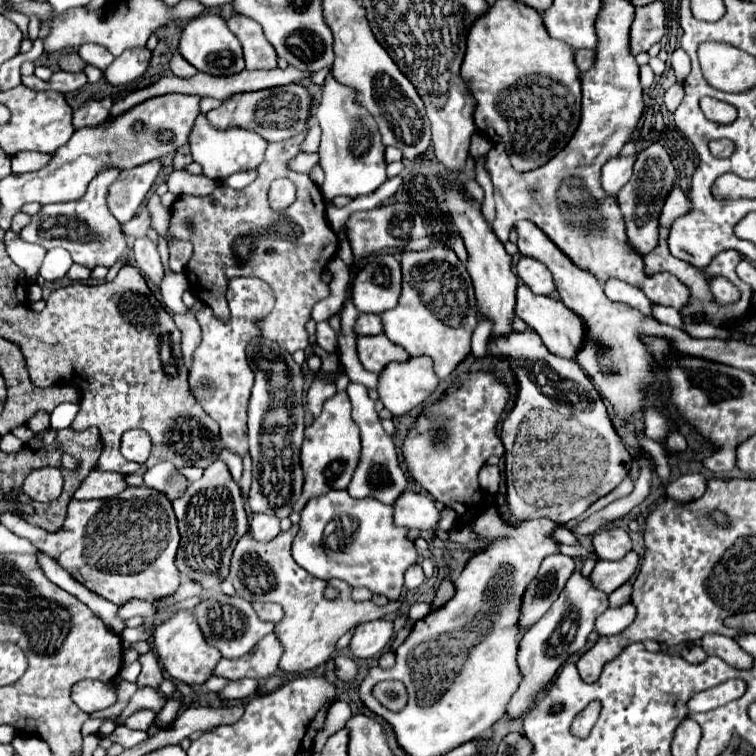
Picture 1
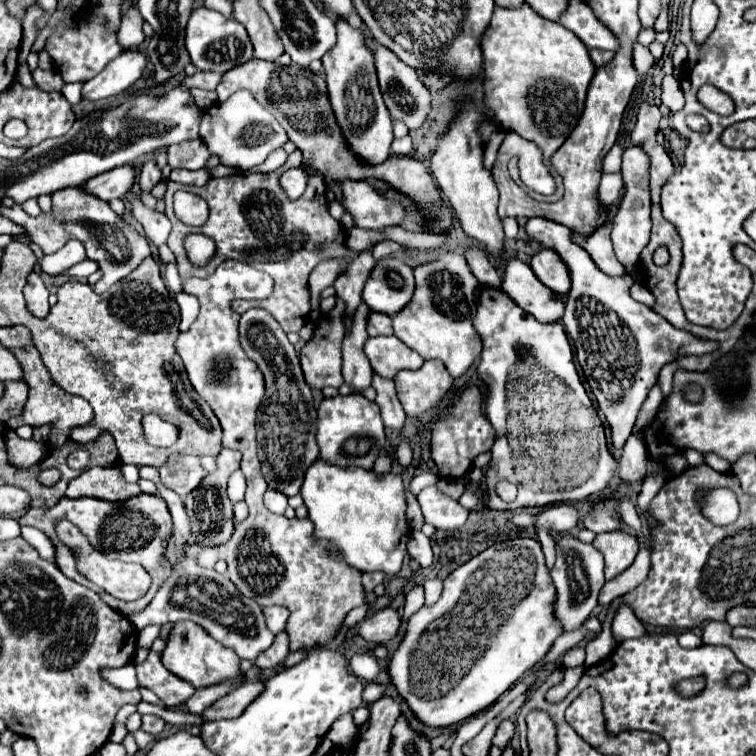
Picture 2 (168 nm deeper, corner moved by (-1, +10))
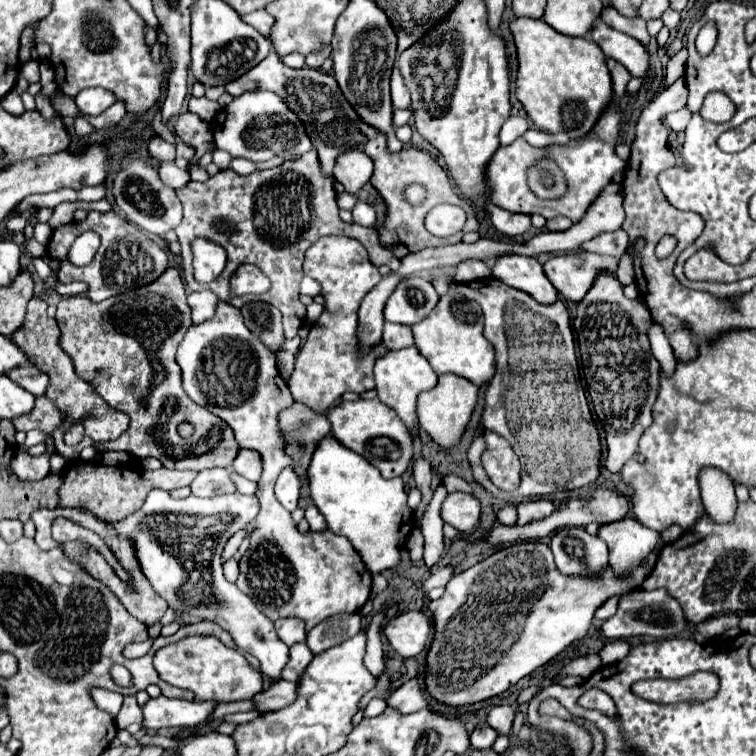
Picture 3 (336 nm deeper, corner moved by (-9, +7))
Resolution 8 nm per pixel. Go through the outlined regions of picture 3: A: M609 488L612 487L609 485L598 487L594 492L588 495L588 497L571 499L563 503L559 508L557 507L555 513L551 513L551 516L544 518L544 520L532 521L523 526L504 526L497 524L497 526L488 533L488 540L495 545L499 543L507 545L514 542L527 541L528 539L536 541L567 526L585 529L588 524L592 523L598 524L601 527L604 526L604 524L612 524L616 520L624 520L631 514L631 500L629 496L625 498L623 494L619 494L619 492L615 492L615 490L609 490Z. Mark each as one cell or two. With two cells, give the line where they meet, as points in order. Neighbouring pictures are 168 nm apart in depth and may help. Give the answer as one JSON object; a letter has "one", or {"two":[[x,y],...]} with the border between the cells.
{"A":"one"}

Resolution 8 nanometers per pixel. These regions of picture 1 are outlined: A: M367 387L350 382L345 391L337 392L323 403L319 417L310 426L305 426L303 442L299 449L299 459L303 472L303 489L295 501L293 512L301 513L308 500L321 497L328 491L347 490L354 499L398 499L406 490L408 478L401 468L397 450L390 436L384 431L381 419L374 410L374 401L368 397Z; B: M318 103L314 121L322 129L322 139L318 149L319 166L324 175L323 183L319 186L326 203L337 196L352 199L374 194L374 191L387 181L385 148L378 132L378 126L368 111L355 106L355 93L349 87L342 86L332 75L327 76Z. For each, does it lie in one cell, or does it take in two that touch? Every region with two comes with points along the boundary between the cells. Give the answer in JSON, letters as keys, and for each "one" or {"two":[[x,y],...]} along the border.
{"A":{"two":[[346,390],[350,402],[350,415],[358,428],[360,439],[357,461],[347,489]]},"B":"one"}

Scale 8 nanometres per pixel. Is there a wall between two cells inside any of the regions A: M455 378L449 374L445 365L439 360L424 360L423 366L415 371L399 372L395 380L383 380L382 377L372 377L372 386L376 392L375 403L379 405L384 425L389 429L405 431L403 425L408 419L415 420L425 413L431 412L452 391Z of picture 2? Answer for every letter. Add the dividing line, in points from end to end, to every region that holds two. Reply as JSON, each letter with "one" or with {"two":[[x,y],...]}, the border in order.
{"A":{"two":[[393,381],[396,396],[407,419]]}}

